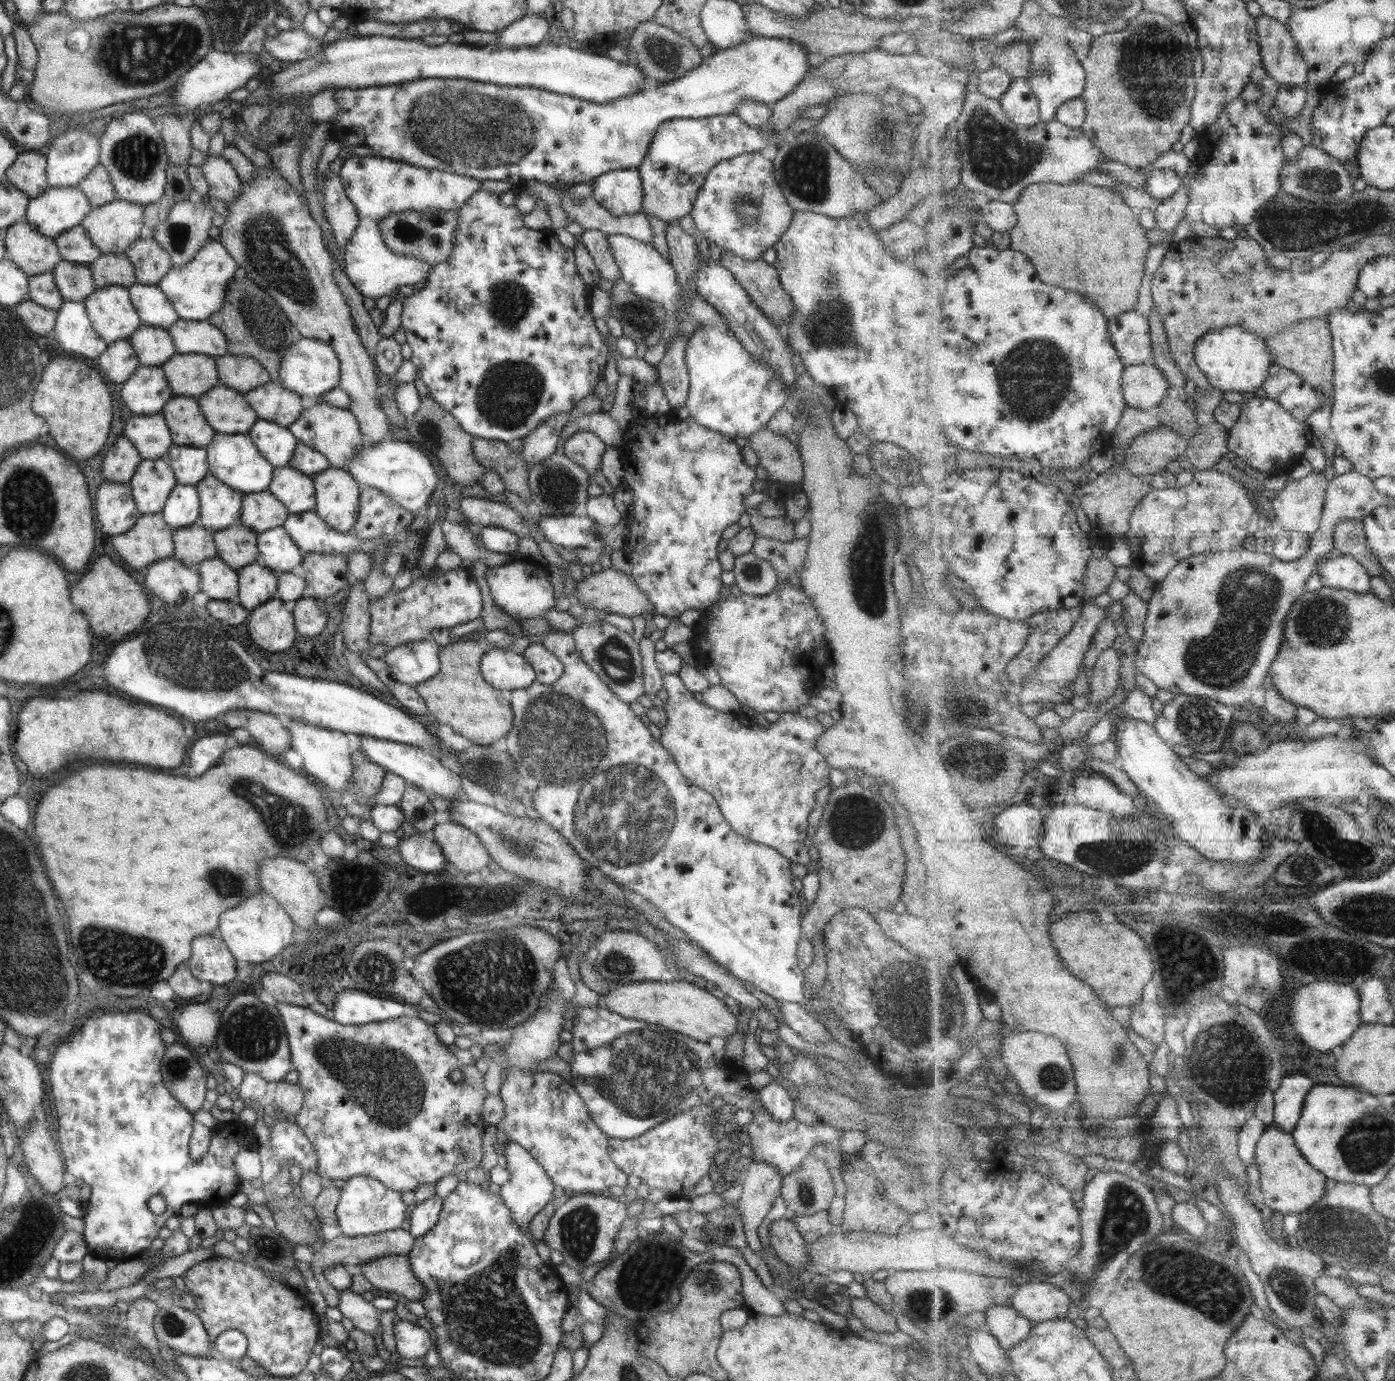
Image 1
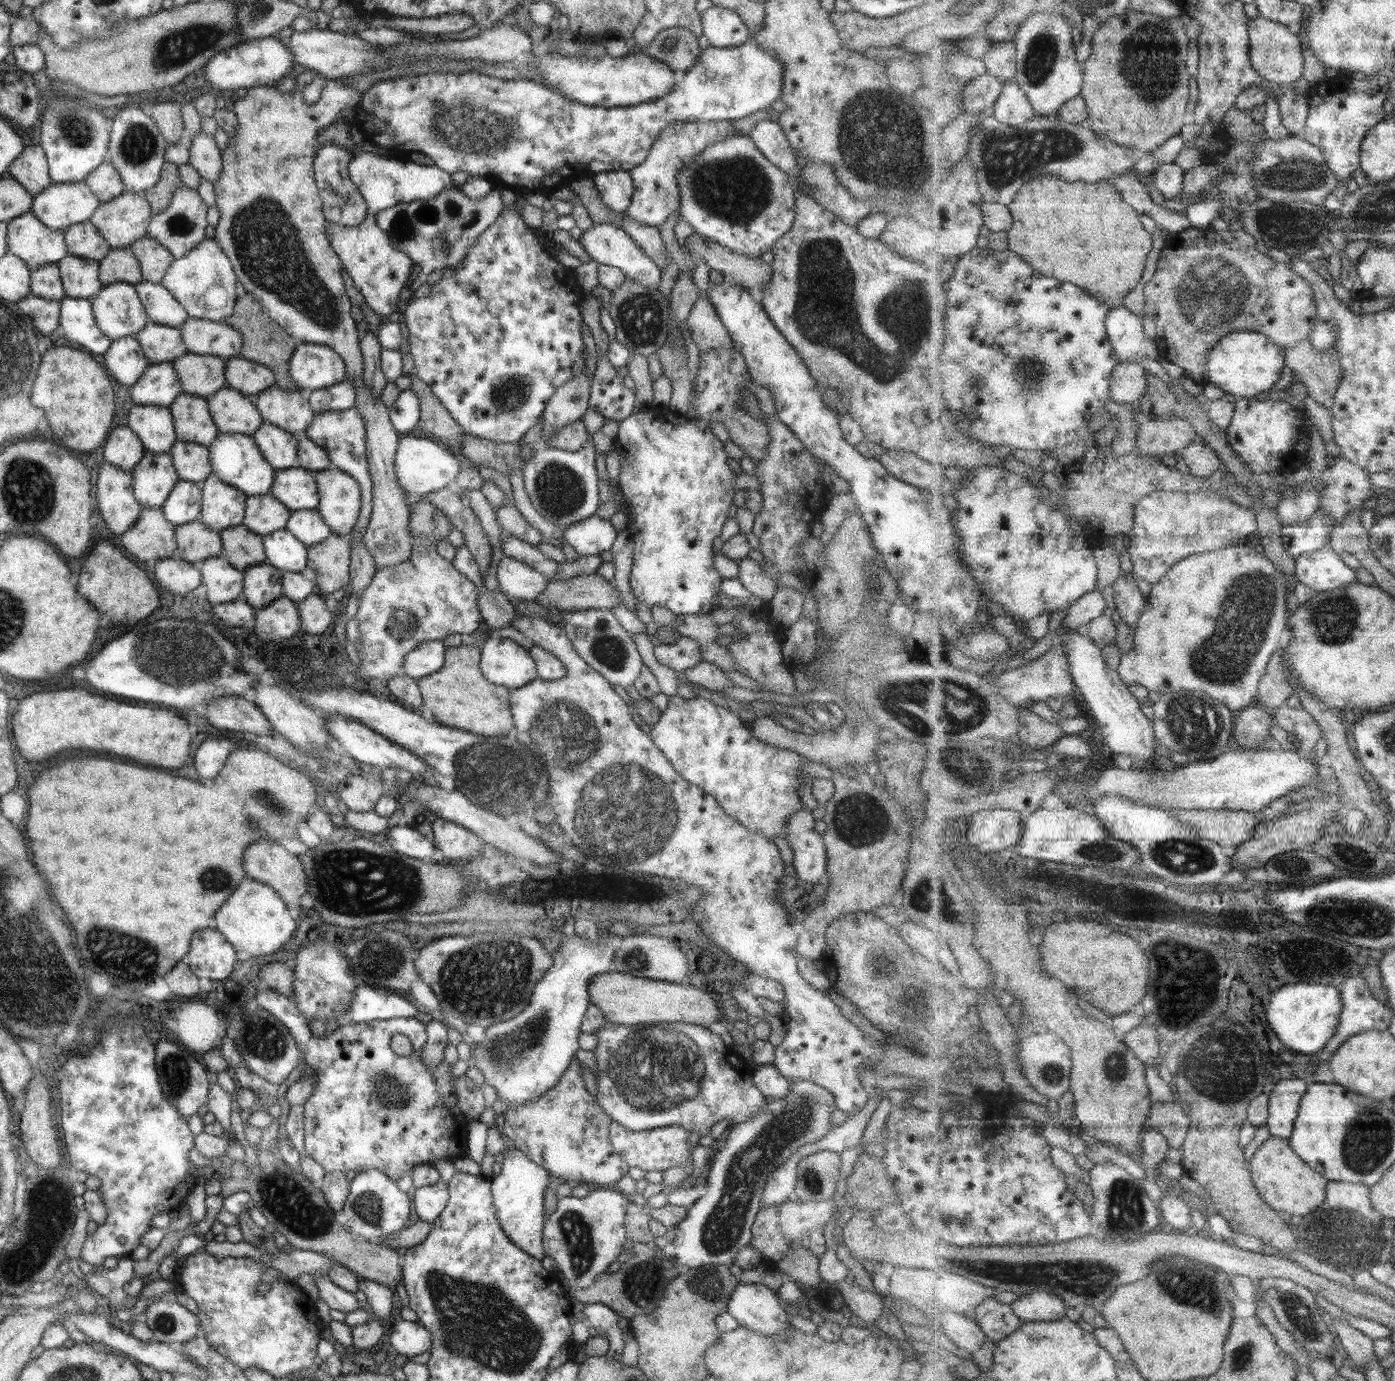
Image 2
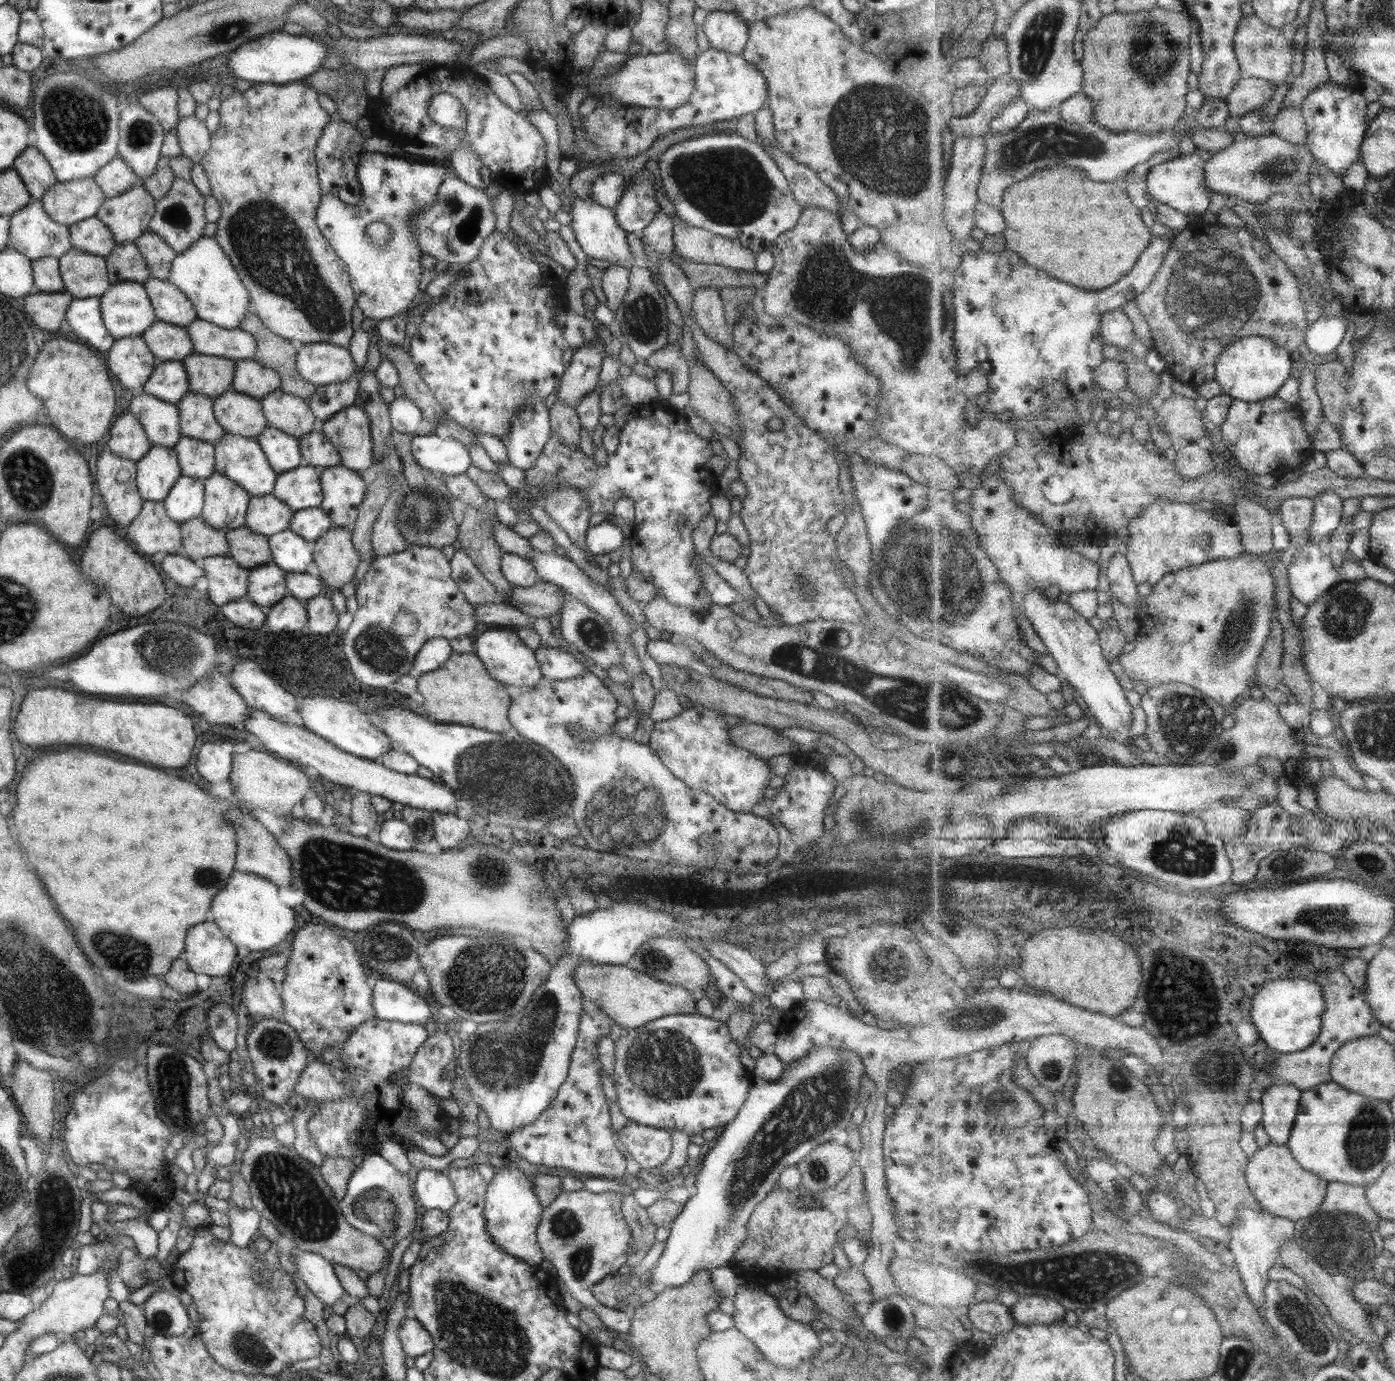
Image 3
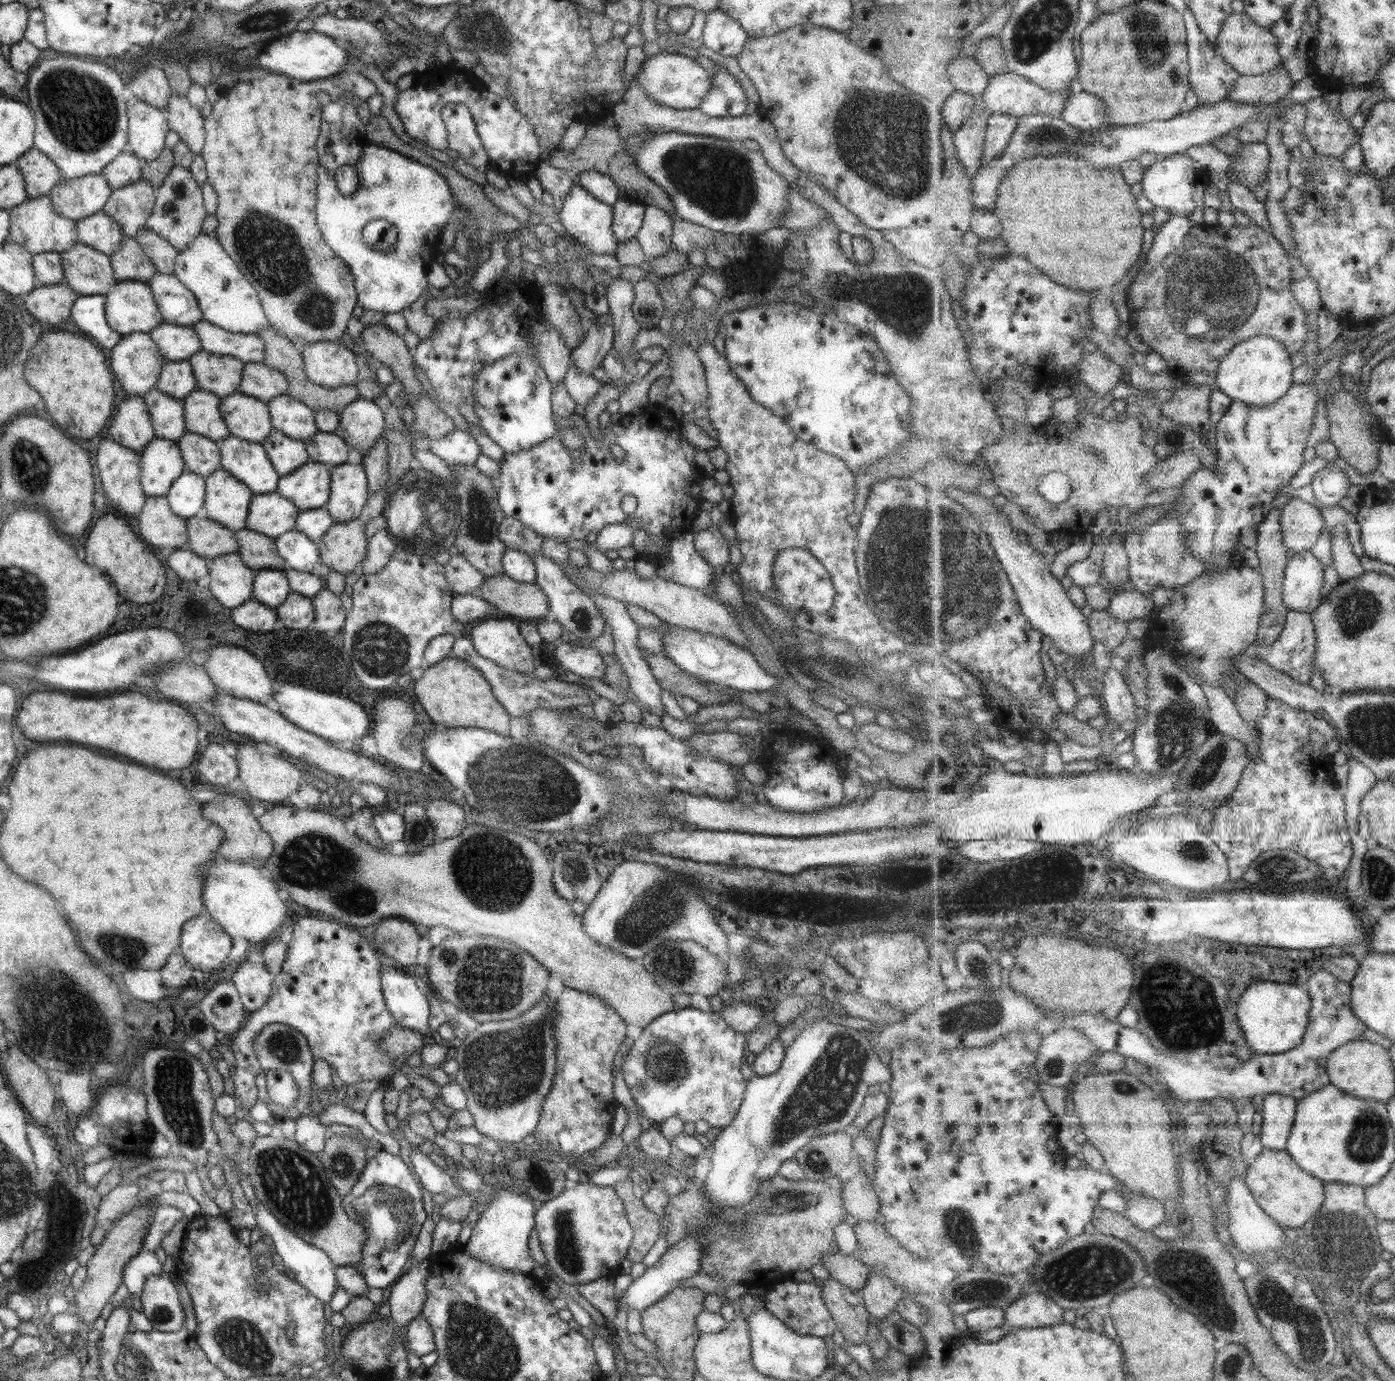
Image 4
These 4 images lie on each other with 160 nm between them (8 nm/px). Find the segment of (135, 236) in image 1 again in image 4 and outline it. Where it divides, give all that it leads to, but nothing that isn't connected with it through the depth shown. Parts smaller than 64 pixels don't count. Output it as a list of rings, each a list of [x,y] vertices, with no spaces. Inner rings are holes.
[[[139,178],[127,186],[111,190],[101,212],[117,222],[123,237],[135,238],[151,215],[155,195],[155,189],[149,181]]]

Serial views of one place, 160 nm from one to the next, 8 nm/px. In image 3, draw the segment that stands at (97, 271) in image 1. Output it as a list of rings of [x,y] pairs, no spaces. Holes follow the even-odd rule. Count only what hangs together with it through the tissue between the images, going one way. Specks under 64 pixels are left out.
[[[134,243],[115,244],[104,261],[110,285],[125,281],[143,283],[150,277],[146,262]]]

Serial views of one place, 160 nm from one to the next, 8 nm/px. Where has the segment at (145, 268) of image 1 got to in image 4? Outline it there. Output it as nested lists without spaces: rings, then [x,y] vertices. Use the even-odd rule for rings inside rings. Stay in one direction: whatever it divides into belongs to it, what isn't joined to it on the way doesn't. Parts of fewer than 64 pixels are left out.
[[[145,228],[135,236],[141,250],[150,258],[155,270],[168,275],[174,272],[174,260],[178,255],[176,251],[163,237]]]

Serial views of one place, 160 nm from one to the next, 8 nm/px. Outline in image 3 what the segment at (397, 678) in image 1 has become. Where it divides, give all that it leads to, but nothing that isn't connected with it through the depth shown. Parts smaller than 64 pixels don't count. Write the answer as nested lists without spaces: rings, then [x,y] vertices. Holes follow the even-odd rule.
[[[441,637],[430,638],[417,652],[414,667],[408,674],[416,680],[423,673],[443,666],[451,653],[450,640]]]

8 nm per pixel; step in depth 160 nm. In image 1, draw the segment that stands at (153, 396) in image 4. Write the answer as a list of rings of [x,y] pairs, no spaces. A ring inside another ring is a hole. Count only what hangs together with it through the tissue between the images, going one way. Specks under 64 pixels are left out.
[[[161,412],[131,416],[123,428],[123,436],[133,443],[142,459],[164,458],[172,445],[169,429]]]

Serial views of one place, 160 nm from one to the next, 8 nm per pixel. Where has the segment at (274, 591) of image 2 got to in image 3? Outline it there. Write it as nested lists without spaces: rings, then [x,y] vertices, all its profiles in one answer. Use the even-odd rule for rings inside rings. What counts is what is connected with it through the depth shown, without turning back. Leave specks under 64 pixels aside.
[[[274,563],[249,570],[246,598],[265,611],[287,595],[285,572]]]

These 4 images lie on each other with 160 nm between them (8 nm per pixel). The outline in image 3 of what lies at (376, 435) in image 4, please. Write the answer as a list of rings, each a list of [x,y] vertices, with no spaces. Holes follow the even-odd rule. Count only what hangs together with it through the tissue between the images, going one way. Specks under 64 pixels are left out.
[[[349,405],[326,420],[321,434],[337,449],[341,466],[360,474],[372,465],[370,418],[357,405]]]

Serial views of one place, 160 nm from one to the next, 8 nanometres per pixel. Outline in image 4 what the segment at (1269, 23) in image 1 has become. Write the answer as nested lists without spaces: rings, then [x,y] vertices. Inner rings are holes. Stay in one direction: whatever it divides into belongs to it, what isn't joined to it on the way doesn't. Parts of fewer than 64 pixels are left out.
[[[1235,13],[1227,18],[1222,26],[1216,44],[1221,58],[1233,66],[1241,75],[1264,75],[1271,70],[1283,67],[1283,59],[1279,55],[1278,40],[1270,28],[1259,26],[1245,13]]]

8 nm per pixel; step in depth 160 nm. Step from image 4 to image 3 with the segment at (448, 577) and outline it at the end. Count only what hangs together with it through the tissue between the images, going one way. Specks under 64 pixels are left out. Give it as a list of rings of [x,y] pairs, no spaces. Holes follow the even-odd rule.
[[[457,550],[449,560],[449,564],[451,579],[469,605],[485,606],[493,602],[493,598],[497,595],[494,586],[483,578],[463,550]]]

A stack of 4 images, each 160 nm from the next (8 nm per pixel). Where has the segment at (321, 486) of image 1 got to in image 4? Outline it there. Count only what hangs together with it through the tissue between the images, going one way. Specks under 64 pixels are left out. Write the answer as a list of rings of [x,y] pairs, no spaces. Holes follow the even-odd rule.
[[[341,463],[328,468],[330,493],[324,508],[335,523],[357,519],[369,497],[364,466]]]

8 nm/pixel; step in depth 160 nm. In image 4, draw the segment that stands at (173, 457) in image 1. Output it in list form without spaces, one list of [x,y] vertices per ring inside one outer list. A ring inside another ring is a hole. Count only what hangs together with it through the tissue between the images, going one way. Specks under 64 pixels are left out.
[[[185,432],[176,441],[176,445],[179,447],[185,471],[205,477],[220,468],[218,443],[213,440]]]

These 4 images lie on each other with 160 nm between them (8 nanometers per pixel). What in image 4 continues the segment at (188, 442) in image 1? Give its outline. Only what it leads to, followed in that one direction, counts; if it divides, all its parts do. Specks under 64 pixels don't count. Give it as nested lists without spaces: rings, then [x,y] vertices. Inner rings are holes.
[[[193,389],[181,401],[187,433],[201,435],[216,443],[230,435],[219,412],[221,399],[217,395]]]

